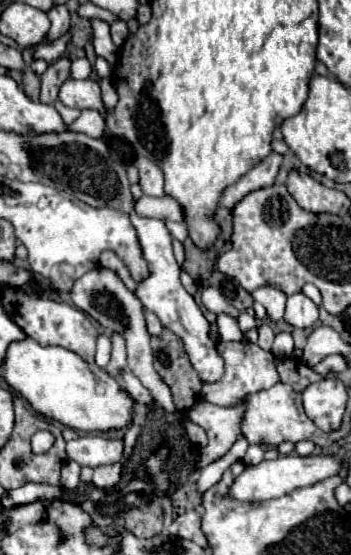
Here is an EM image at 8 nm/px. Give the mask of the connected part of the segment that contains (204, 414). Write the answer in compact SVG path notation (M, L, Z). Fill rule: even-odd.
M198 401L188 411L188 417L208 433L208 445L200 449L196 469L202 469L220 459L240 437L242 407L218 407L208 401Z

